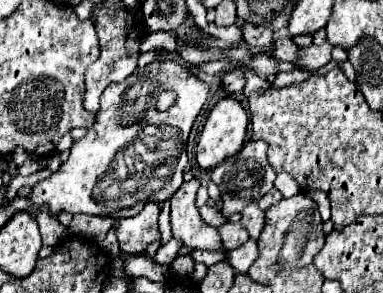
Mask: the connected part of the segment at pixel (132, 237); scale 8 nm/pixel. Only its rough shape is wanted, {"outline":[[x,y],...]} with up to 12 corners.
{"outline":[[159,205],[117,219],[121,251],[139,253],[159,239]]}

